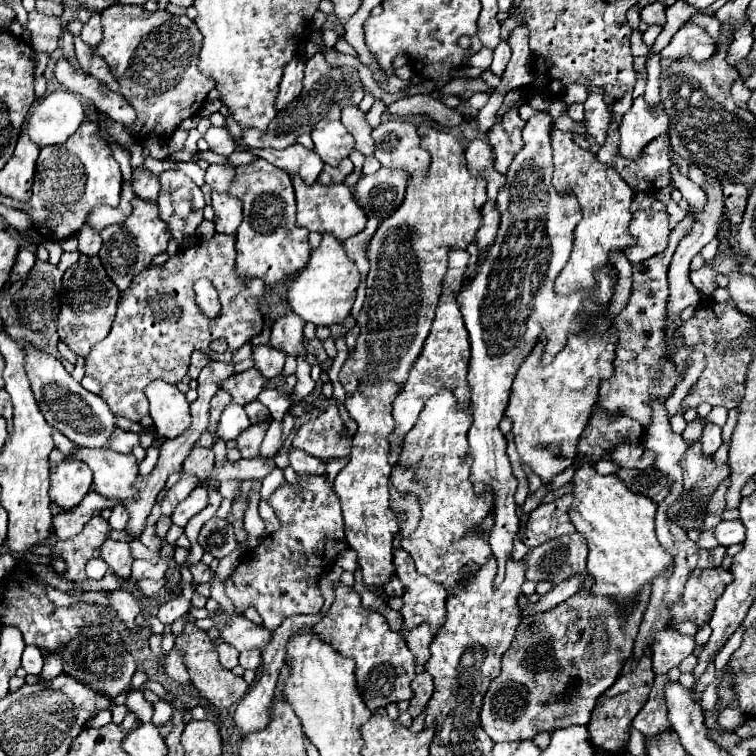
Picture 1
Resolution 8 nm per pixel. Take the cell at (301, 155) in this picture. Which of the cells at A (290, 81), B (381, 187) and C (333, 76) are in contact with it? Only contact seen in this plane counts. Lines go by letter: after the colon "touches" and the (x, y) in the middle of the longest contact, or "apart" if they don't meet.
A: apart
B: apart
C: touches (265, 147)

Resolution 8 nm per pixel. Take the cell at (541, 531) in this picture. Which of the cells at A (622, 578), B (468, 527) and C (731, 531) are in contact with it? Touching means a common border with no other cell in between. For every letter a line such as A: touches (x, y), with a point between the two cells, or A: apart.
A: touches (568, 513)
B: apart
C: apart

